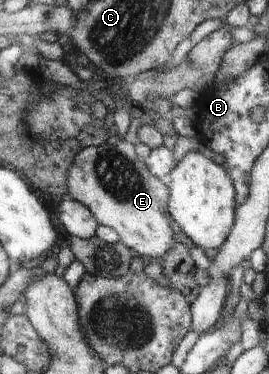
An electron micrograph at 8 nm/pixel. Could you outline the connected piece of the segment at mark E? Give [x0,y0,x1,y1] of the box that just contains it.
[67,138,175,260]

